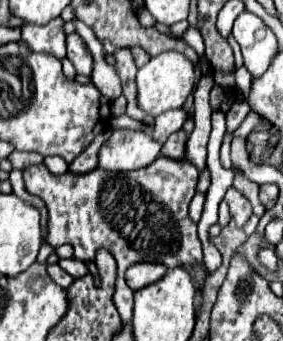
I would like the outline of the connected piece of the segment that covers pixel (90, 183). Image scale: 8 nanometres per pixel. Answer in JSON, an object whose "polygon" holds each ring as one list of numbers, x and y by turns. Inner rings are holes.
{"polygon":[[202,76,194,90,194,124,196,126,186,142,186,158,184,158,186,162,160,156,150,166,132,170,132,172,104,172,104,170,96,168,94,172,82,174,82,176,76,176,72,172,54,176,48,172,48,168,44,164,30,166,24,172,26,190,30,194,40,196,48,206,48,244,50,246,58,248,60,244,72,244,74,258,78,258,78,260,92,260,98,248,108,248,112,252,112,256,118,262,114,304,122,316,122,322,126,322,126,324,130,324,130,320,132,320,132,290,124,282,126,268,130,268,132,264,138,264,138,262,164,264,166,268,192,266,194,262,196,264,202,262,202,242,198,240,196,224,188,218,188,204,190,204,192,196,196,194,198,172,206,170,206,144,208,144,208,136,210,136,210,114,212,114,212,108,208,104,208,94,210,94,212,86,214,86,214,78]]}

